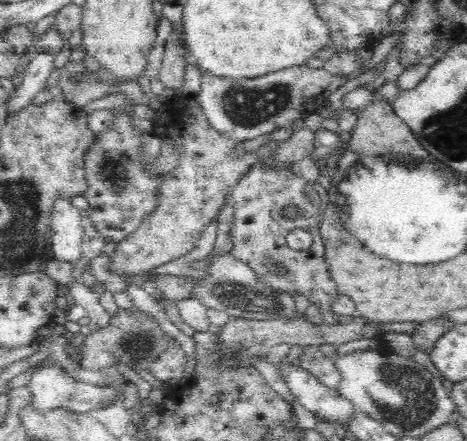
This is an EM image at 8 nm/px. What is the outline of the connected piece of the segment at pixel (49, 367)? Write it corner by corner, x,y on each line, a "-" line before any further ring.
44,359
40,363
40,368
33,373
29,381
29,387
32,389
32,399
34,406
39,411
45,411
50,409
72,409
72,411
80,411
80,413
86,413
86,411
92,411
92,409
98,409
102,405
102,401
106,399
112,399
116,395
116,391
108,386
97,386
91,383
74,380
69,377
67,371
62,369
61,365
51,359
47,361

